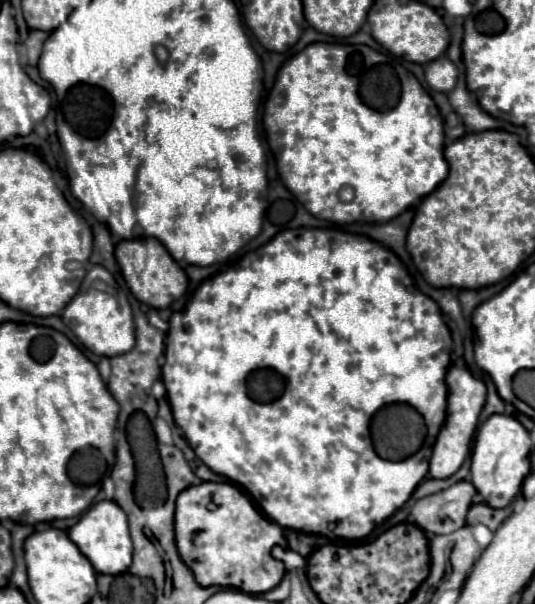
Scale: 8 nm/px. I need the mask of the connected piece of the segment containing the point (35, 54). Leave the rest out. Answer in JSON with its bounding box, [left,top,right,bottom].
[24,30,48,66]

